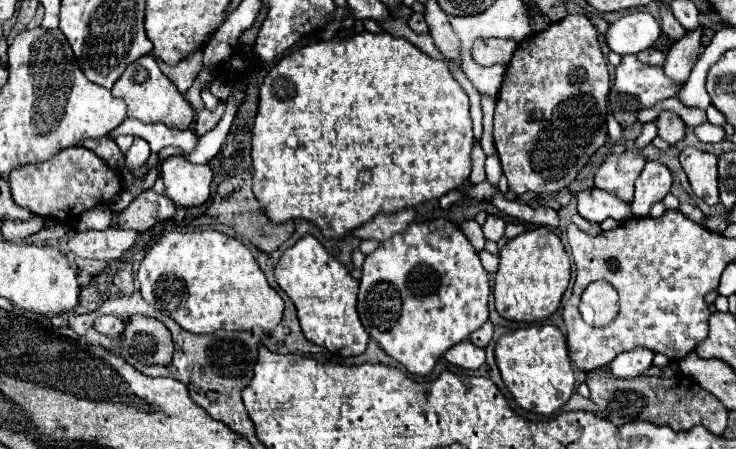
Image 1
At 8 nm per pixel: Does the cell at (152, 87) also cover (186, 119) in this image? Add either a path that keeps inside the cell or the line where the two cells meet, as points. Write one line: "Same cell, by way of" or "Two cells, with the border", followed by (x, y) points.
Same cell, by way of (177, 106)

